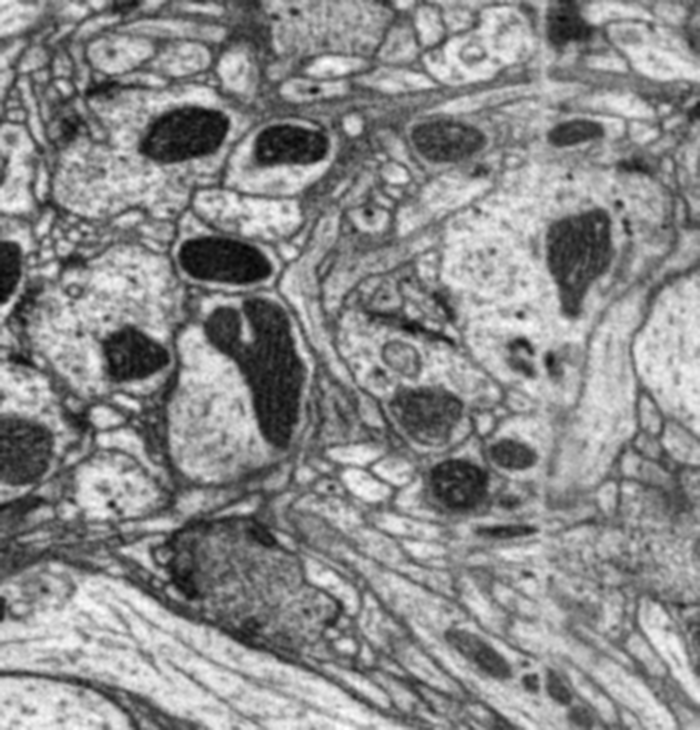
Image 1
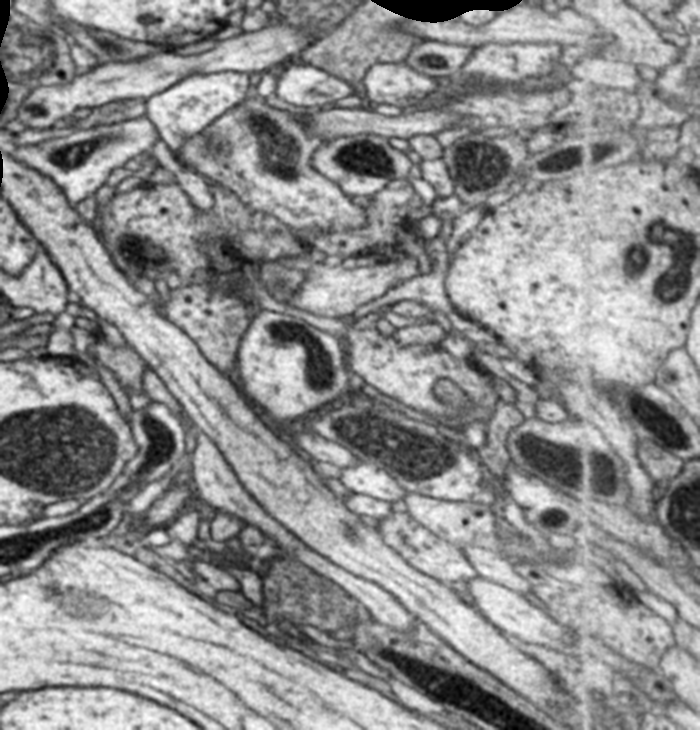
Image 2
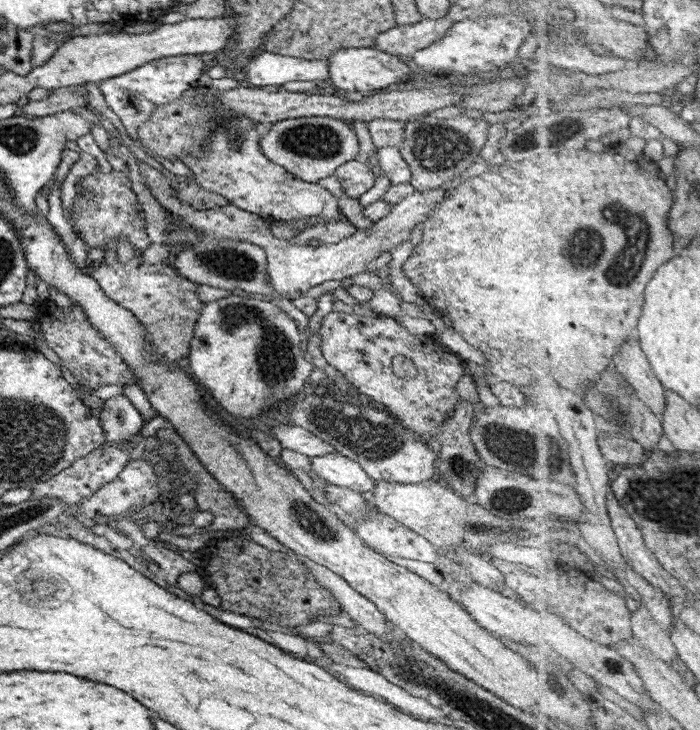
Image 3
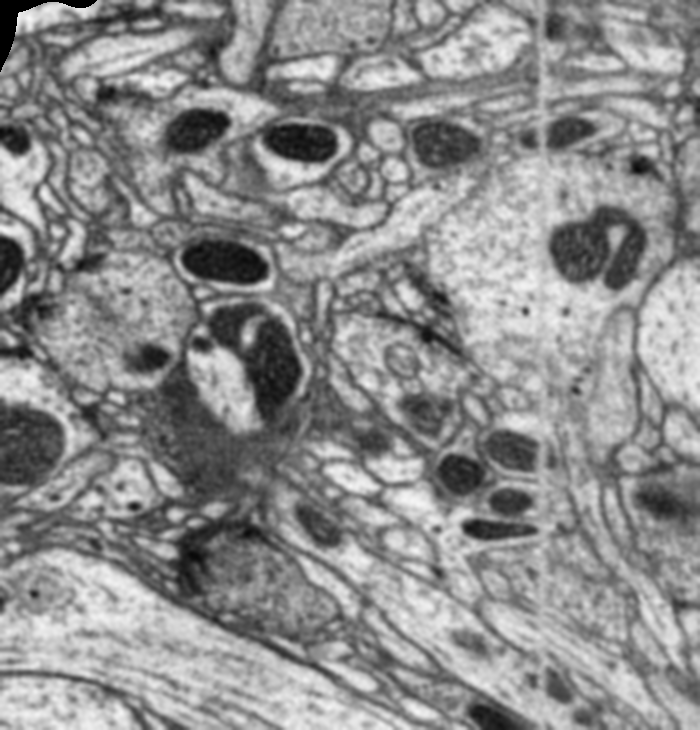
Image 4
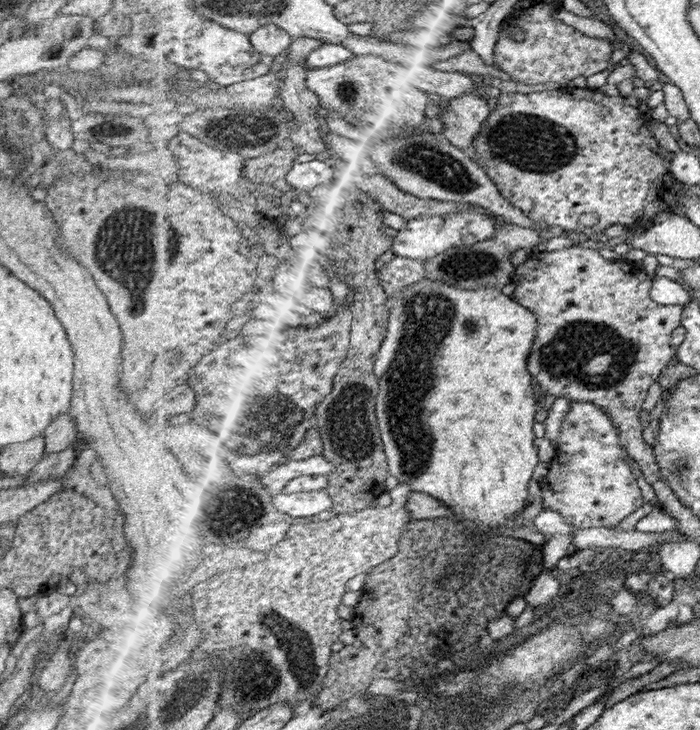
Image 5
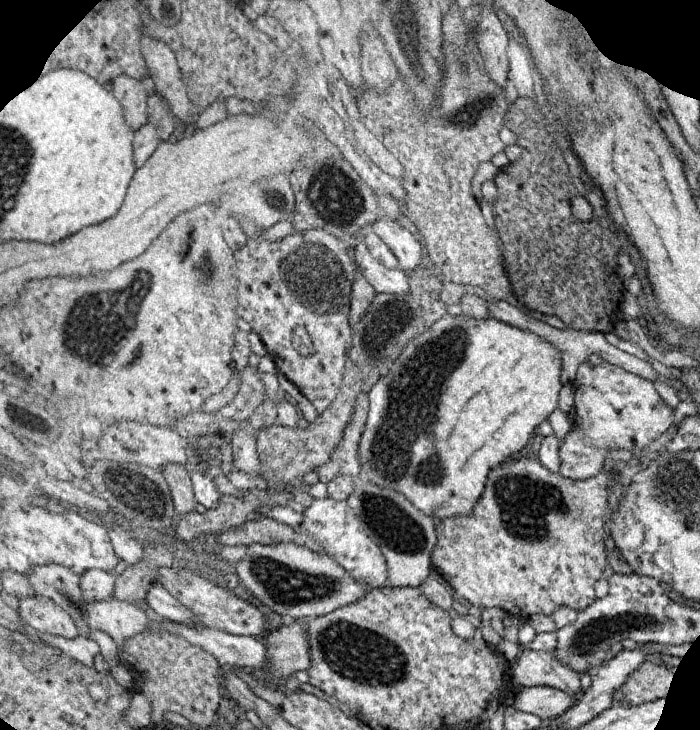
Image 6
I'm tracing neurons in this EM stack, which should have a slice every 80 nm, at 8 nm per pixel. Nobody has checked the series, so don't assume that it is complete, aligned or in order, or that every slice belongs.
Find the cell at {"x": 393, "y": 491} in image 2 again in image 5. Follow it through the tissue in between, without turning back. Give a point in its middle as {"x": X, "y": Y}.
{"x": 307, "y": 504}

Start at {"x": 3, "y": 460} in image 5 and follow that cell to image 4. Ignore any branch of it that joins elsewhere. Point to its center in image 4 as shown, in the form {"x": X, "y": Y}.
{"x": 681, "y": 432}

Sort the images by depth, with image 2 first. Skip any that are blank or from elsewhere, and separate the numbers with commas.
2, 3, 4, 1, 6, 5

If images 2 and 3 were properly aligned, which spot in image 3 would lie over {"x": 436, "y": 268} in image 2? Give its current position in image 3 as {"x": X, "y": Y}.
{"x": 392, "y": 250}

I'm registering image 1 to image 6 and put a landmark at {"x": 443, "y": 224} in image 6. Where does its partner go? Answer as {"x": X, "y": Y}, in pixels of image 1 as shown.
{"x": 356, "y": 534}

